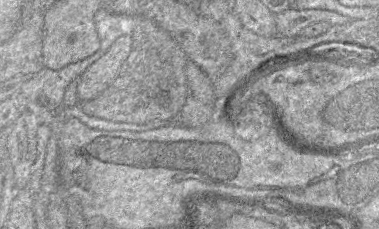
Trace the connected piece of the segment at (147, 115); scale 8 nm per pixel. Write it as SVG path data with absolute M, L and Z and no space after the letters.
M139 16L132 33L132 47L128 58L122 64L113 83L98 97L79 102L89 116L114 122L144 124L153 120L174 121L182 109L187 95L186 65L187 56L174 38L155 22Z

